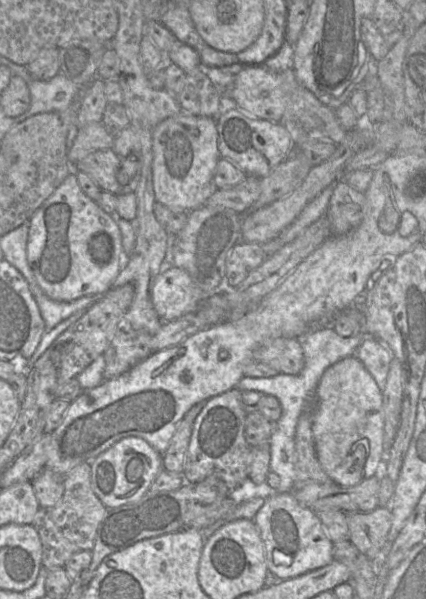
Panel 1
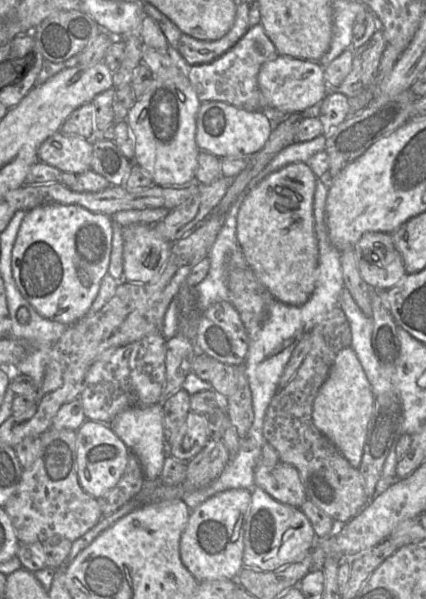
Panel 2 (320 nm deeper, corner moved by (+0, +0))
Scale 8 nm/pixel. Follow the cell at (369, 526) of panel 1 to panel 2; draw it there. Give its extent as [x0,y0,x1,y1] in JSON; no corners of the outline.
[263,308,371,525]

